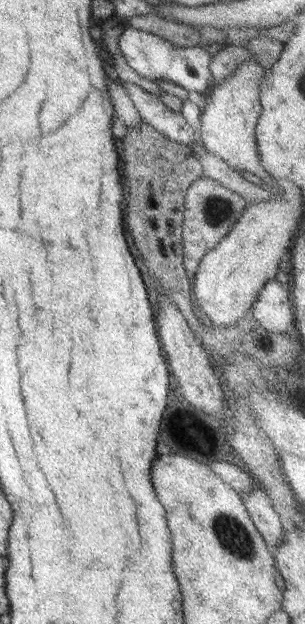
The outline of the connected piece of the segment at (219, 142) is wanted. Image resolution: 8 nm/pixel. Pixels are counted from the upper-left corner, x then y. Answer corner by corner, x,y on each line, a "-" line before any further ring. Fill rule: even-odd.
254,59
237,64
234,73
219,83
214,83
206,97
210,107
203,107
198,118
198,135
207,153
219,157
228,167
248,171
256,177
266,177
256,149
255,125
261,107
259,102
259,82
266,73

